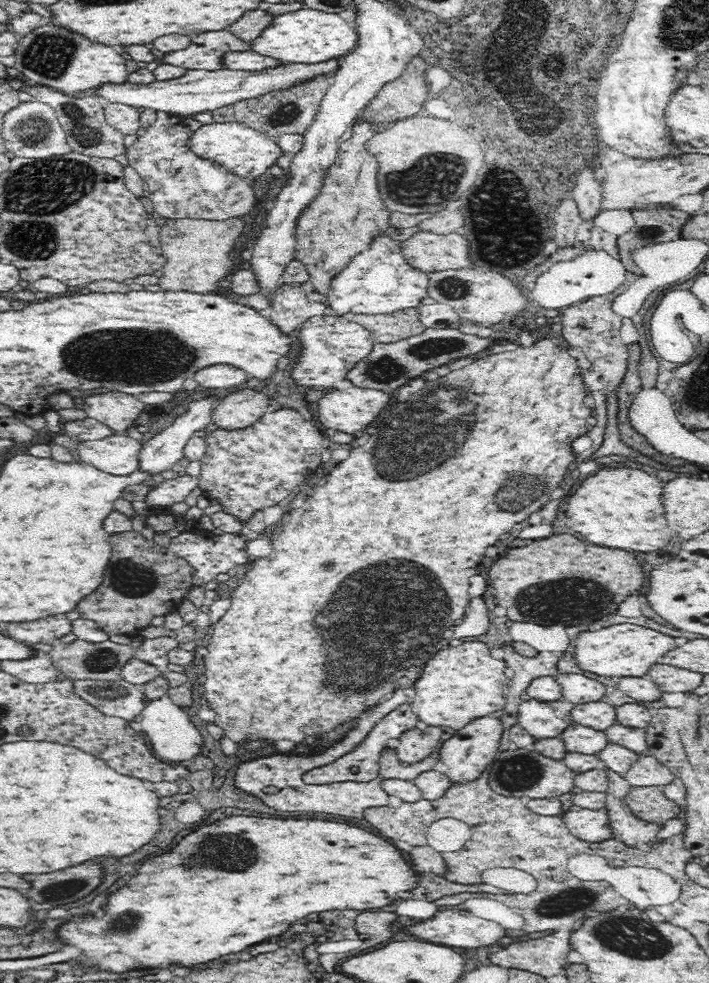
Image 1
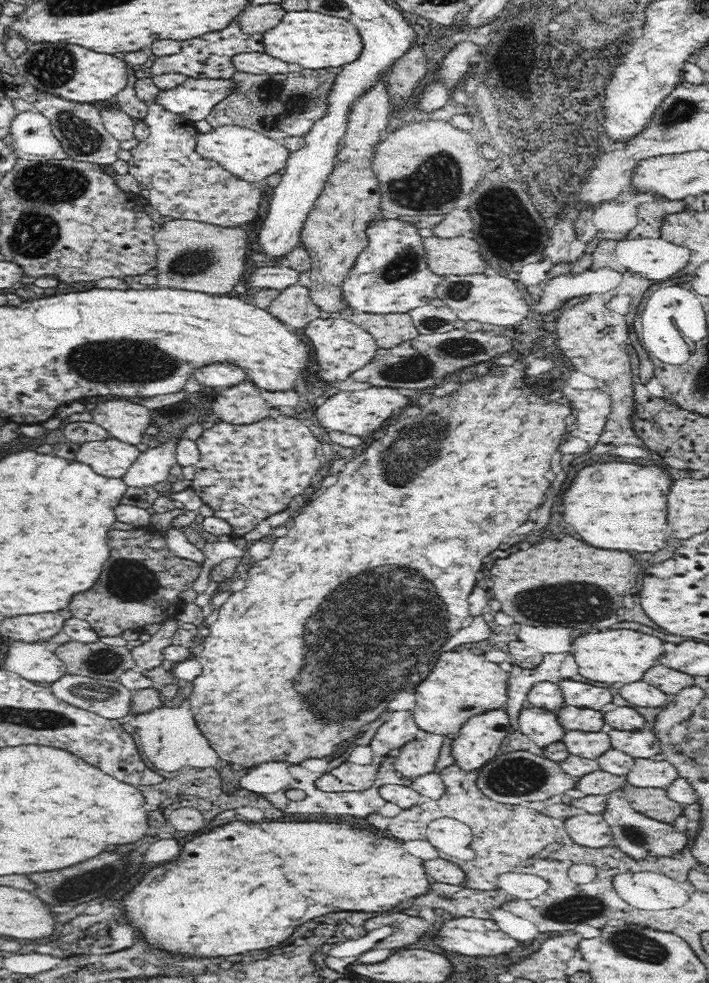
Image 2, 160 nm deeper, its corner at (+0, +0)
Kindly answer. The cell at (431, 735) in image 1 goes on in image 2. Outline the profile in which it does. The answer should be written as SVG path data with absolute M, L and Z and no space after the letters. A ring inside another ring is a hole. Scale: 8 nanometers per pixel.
M426 733L422 740L410 740L400 748L400 754L394 758L396 770L408 778L434 771L444 736Z

